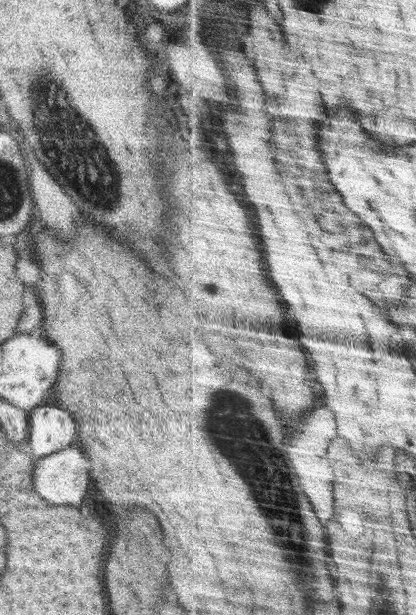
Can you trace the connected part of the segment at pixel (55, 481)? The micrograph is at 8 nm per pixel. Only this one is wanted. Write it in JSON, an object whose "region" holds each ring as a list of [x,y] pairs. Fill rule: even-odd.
{"region":[[[76,444],[44,458],[35,459],[32,469],[33,487],[38,495],[54,505],[80,505],[84,497],[92,497],[94,483],[88,472],[89,463],[85,452]]]}

